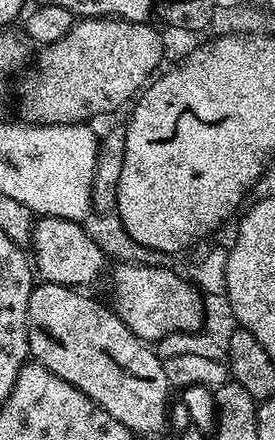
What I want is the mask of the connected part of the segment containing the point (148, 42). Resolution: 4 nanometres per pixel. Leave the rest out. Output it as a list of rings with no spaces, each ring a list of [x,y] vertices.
[[[110,16],[79,19],[60,42],[47,44],[39,51],[38,65],[19,82],[19,117],[28,124],[84,124],[93,121],[93,116],[116,111],[121,104],[129,105],[159,71],[162,36],[154,27],[153,23],[114,20]]]

